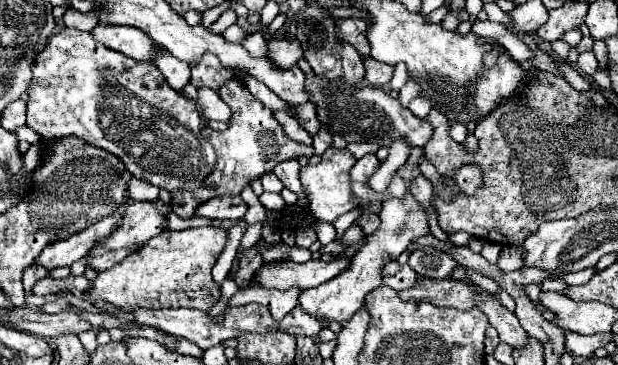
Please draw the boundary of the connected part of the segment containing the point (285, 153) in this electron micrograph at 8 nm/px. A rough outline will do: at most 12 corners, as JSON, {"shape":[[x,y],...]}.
{"shape":[[242,81],[218,95],[226,131],[202,129],[218,163],[172,205],[184,219],[202,201],[240,195],[280,161],[314,155],[284,133]]}

